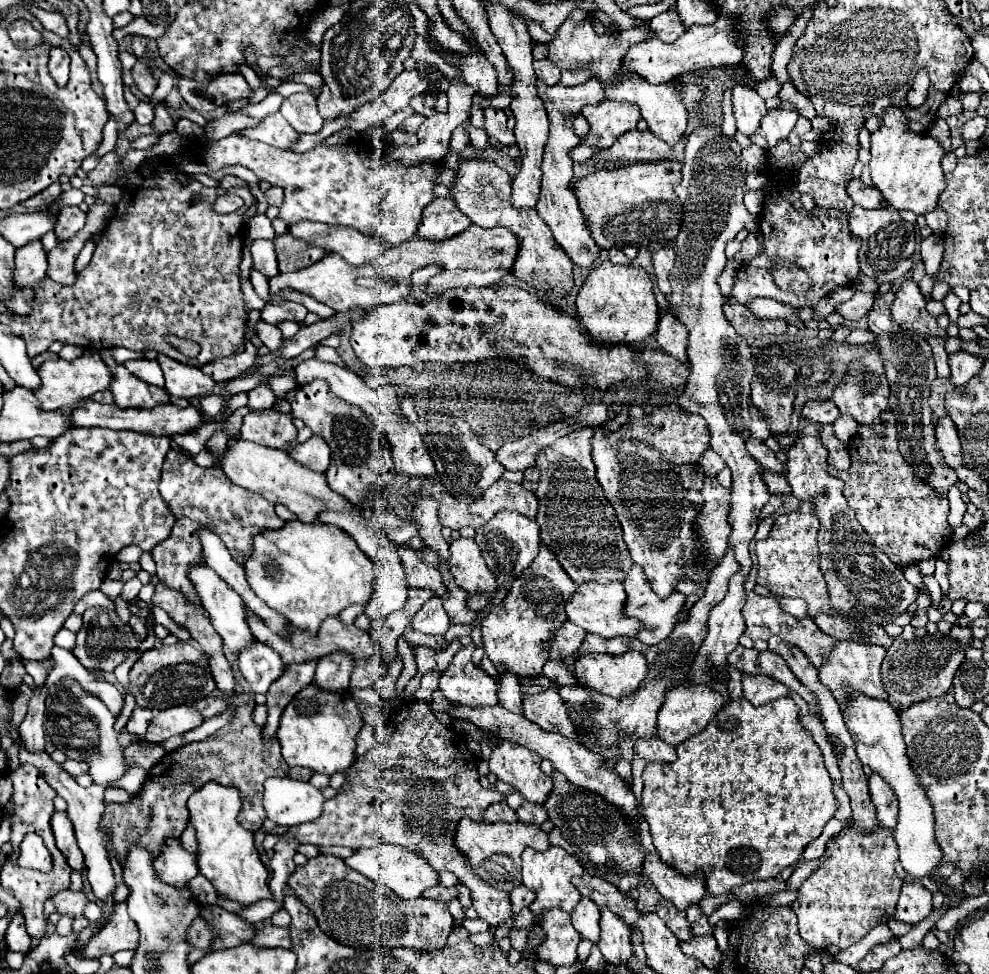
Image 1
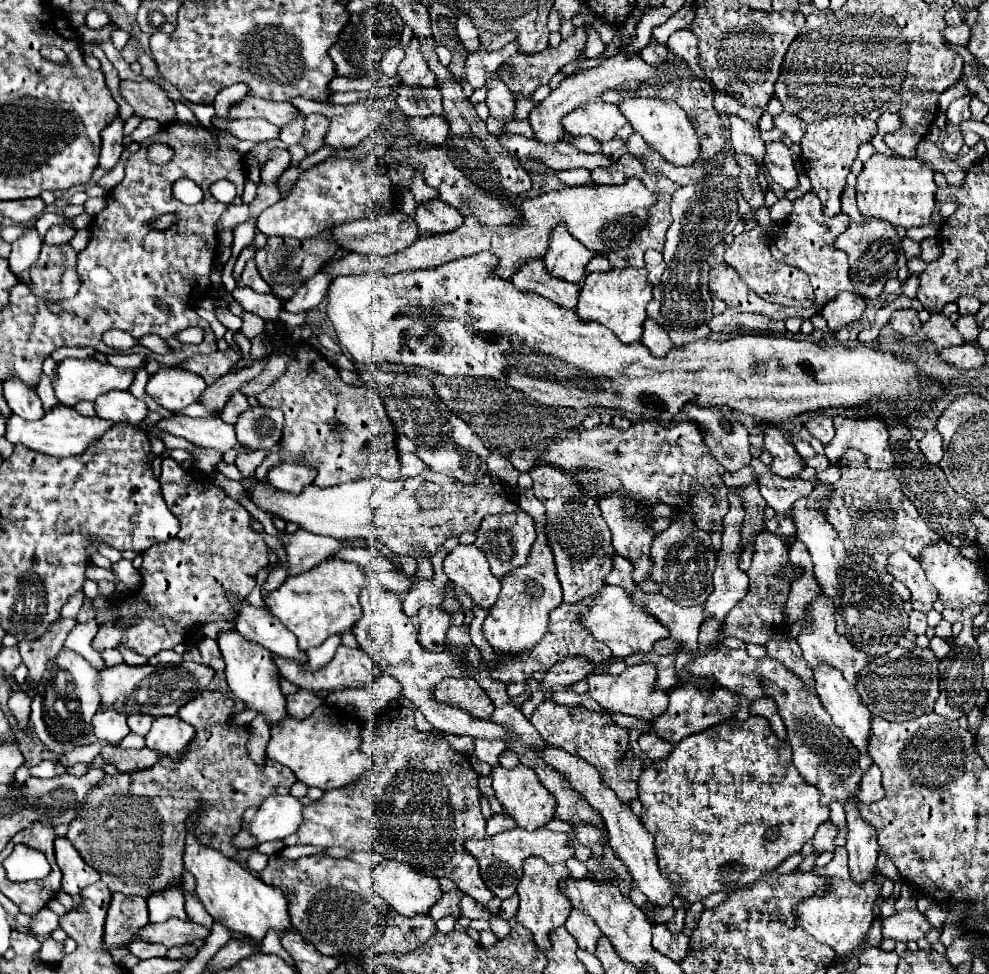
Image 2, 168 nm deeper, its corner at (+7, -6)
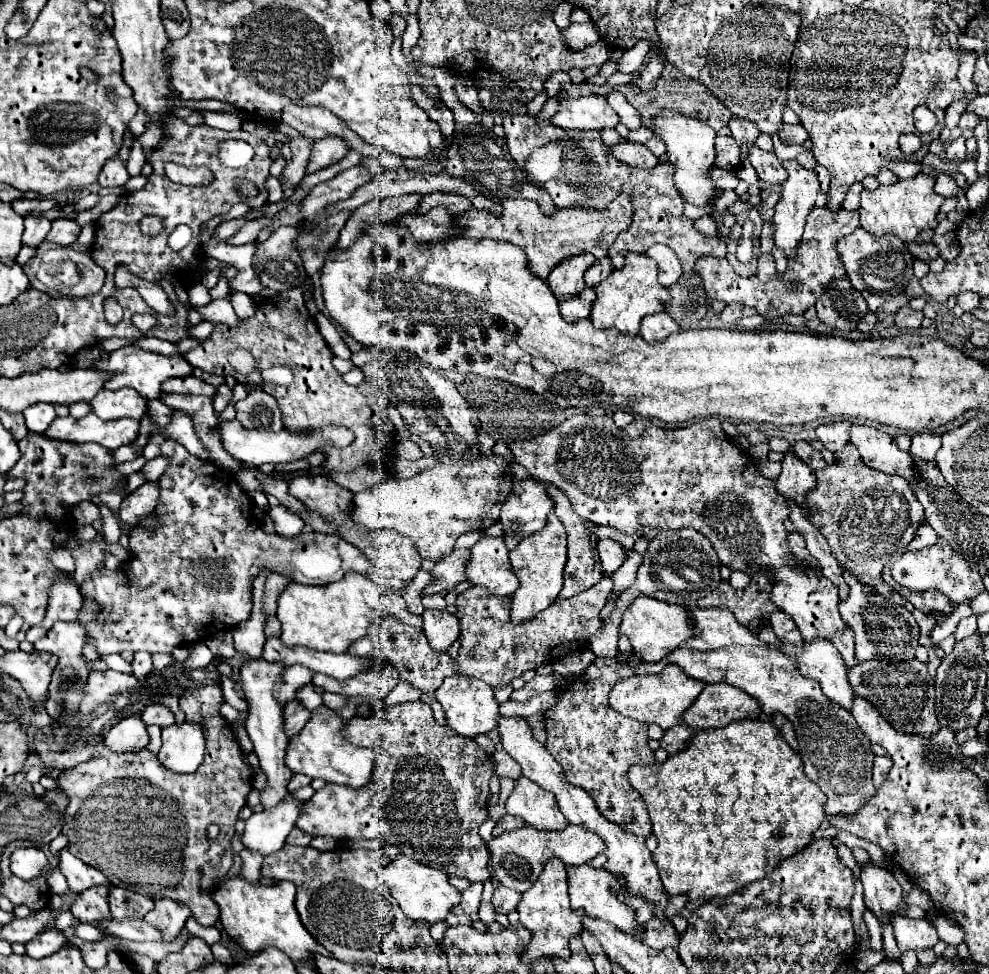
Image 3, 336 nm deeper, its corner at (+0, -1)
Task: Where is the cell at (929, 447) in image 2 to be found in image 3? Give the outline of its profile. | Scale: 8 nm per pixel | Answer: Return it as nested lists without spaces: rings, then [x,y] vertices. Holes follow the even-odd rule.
[[[918,432],[918,434],[912,436],[910,454],[918,460],[934,460],[940,446],[942,446],[940,436],[928,434],[928,432]]]

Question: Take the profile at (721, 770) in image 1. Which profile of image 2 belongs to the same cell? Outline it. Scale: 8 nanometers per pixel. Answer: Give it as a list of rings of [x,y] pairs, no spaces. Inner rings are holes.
[[[751,715],[747,721],[739,721],[739,719],[731,717],[731,719],[727,719],[719,725],[713,725],[709,729],[701,731],[701,733],[685,737],[683,741],[679,741],[675,745],[675,749],[671,751],[669,757],[653,761],[649,767],[645,767],[643,773],[639,775],[637,783],[639,783],[639,801],[643,803],[641,821],[643,821],[647,831],[655,833],[655,853],[657,853],[657,859],[659,859],[659,871],[663,875],[677,875],[681,879],[681,889],[677,891],[677,895],[685,897],[689,903],[703,901],[707,895],[719,893],[719,891],[733,893],[733,891],[737,891],[741,887],[747,887],[753,881],[761,879],[763,873],[769,873],[775,867],[779,867],[789,855],[799,853],[801,847],[809,839],[813,839],[817,827],[823,825],[829,819],[829,813],[831,813],[829,805],[821,803],[821,791],[817,791],[817,787],[805,783],[805,779],[801,779],[799,771],[793,767],[789,743],[777,739],[777,735],[773,735],[773,729],[769,727],[769,721],[761,719],[757,715]]]

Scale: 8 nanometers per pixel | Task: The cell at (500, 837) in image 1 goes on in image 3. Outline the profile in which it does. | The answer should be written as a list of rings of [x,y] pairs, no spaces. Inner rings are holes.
[[[570,824],[560,832],[540,832],[532,826],[524,826],[520,830],[504,832],[502,836],[492,838],[488,842],[488,848],[492,852],[492,866],[498,882],[522,894],[536,882],[536,878],[540,876],[540,870],[544,870],[544,864],[550,858],[560,858],[566,866],[586,864],[594,856],[604,852],[604,840],[590,830],[584,830],[584,826],[574,826],[574,824]]]

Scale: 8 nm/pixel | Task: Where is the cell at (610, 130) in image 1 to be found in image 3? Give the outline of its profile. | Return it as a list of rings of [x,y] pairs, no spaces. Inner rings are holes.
[[[590,94],[560,102],[558,112],[550,118],[564,130],[604,130],[618,126],[618,114],[606,104],[604,96]]]

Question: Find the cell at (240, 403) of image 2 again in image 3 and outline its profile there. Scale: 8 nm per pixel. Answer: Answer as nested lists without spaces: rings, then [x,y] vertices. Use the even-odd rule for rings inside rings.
[[[226,384],[218,386],[218,392],[214,396],[214,410],[220,414],[230,404],[230,400],[232,400],[232,390]]]

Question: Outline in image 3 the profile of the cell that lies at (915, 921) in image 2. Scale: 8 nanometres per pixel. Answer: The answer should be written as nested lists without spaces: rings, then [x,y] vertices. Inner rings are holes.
[[[896,916],[892,920],[892,926],[894,926],[894,936],[902,954],[908,950],[914,950],[914,952],[926,950],[938,942],[936,928],[926,918],[912,920],[912,918]]]

